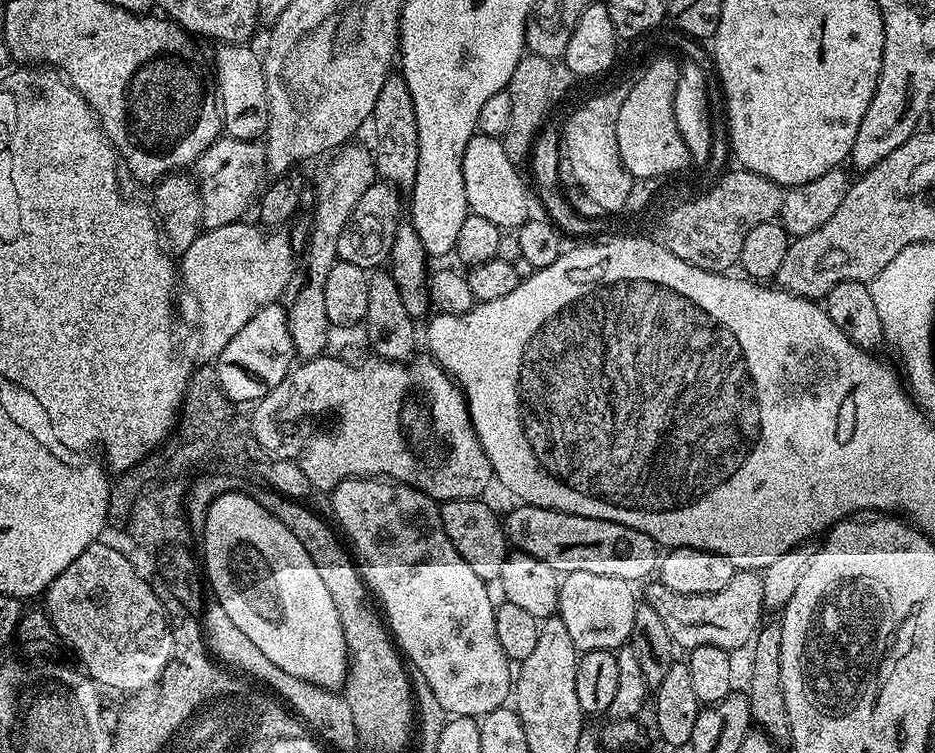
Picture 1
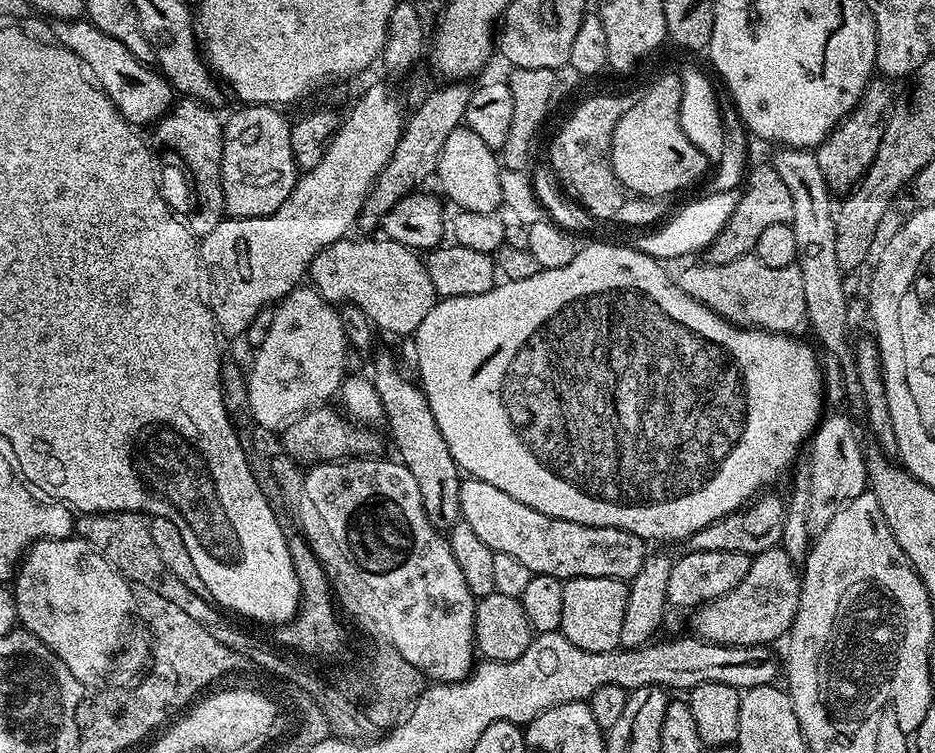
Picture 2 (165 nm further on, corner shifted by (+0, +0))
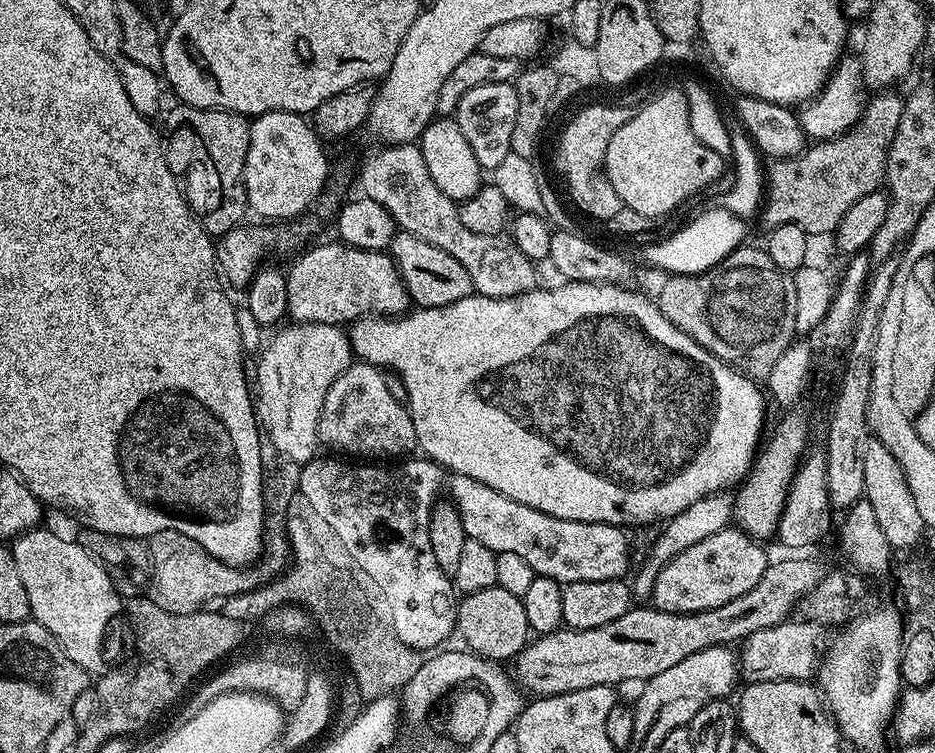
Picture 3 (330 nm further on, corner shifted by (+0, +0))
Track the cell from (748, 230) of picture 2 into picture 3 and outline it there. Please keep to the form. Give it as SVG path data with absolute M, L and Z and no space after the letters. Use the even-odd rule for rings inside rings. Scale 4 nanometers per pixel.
M880 90L873 96L876 97L869 104L867 101L860 123L851 132L834 140L821 140L813 143L812 149L809 147L799 156L789 159L773 159L767 165L766 195L762 201L765 229L771 230L778 226L793 224L812 238L822 235L823 232L835 233L846 210L850 210L850 206L854 206L858 198L866 198L866 194L877 191L885 183L888 149L895 131L898 130L898 122L901 121L905 97L901 93L896 93L896 90Z

